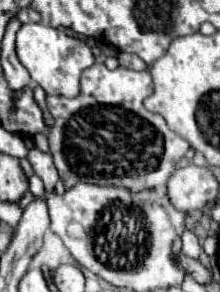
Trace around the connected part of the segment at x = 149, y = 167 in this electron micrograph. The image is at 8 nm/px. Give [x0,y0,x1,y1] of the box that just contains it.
[46,63,190,191]

